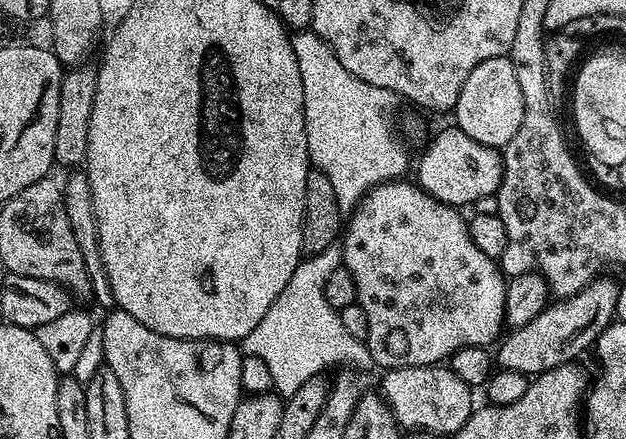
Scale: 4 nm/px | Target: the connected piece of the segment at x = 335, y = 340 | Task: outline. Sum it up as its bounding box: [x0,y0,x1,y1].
[241,245,372,400]

